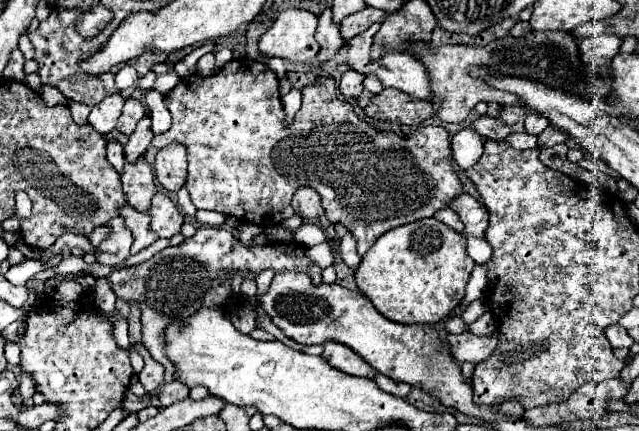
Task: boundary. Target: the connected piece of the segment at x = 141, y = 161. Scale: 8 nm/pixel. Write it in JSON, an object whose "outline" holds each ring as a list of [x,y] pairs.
{"outline":[[[139,157],[135,163],[125,161],[121,183],[129,205],[137,211],[147,211],[151,205],[151,197],[155,195],[155,183],[153,169],[145,157]]]}

